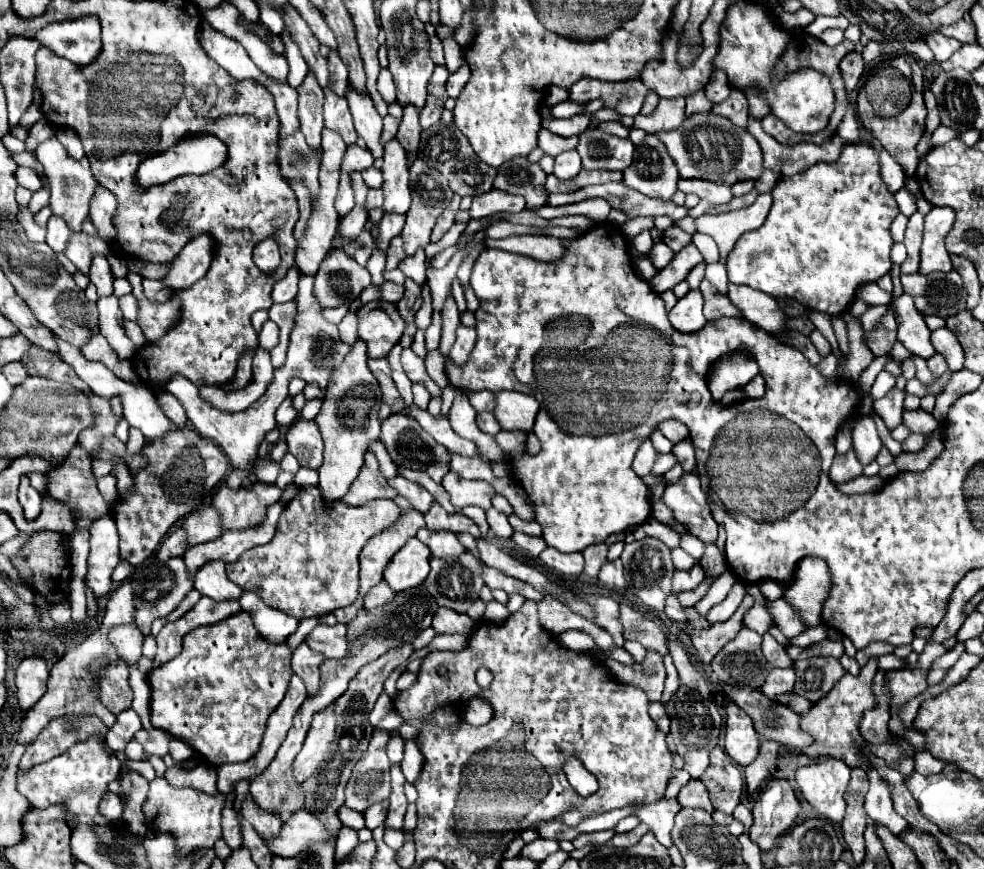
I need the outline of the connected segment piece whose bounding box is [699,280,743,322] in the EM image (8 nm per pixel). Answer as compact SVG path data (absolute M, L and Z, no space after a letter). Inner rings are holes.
M707 280L701 282L699 286L701 294L703 294L703 314L705 318L711 322L711 320L717 320L717 318L741 318L743 314L733 306L733 302L727 298L727 296L719 296L719 292L715 292L715 288L711 288L711 284Z

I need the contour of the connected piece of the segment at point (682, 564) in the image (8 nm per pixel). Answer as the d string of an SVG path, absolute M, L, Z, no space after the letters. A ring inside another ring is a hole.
M681 547L671 550L671 559L677 570L688 570L696 563L696 560Z

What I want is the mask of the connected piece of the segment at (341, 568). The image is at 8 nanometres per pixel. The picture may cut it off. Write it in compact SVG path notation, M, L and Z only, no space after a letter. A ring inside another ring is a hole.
M317 486L301 488L299 494L291 502L285 504L275 538L267 546L255 546L255 550L247 550L247 554L243 554L239 562L227 564L227 576L235 584L239 584L243 590L257 592L259 598L263 598L267 606L277 608L297 620L329 614L357 600L361 548L373 534L391 526L395 518L399 516L401 516L399 506L393 500L385 500L385 498L367 502L367 506L347 506L343 502L333 502L329 510L325 512L321 490Z

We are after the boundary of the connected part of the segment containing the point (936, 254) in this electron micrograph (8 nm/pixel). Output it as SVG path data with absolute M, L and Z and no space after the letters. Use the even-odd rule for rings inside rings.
M933 206L933 210L925 216L925 234L921 248L921 274L931 272L951 272L951 256L945 248L945 236L955 224L955 210Z

